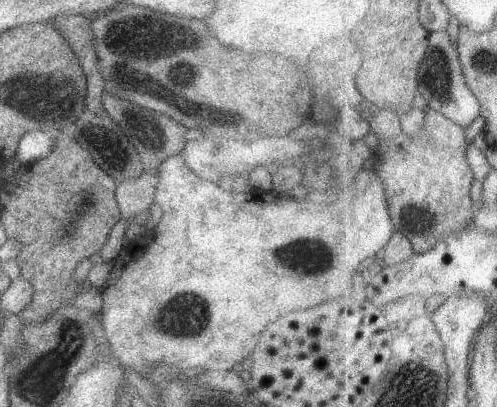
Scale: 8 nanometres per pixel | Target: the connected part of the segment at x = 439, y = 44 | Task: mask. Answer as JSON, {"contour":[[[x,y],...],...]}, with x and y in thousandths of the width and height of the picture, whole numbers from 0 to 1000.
{"contour":[[[891,71],[867,81],[863,98],[859,133],[855,133],[855,143],[843,162],[843,182],[839,182],[843,187],[843,231],[869,268],[936,317],[940,310],[948,310],[956,300],[956,290],[966,283],[968,253],[938,197],[924,115],[911,113],[903,84]]]}

